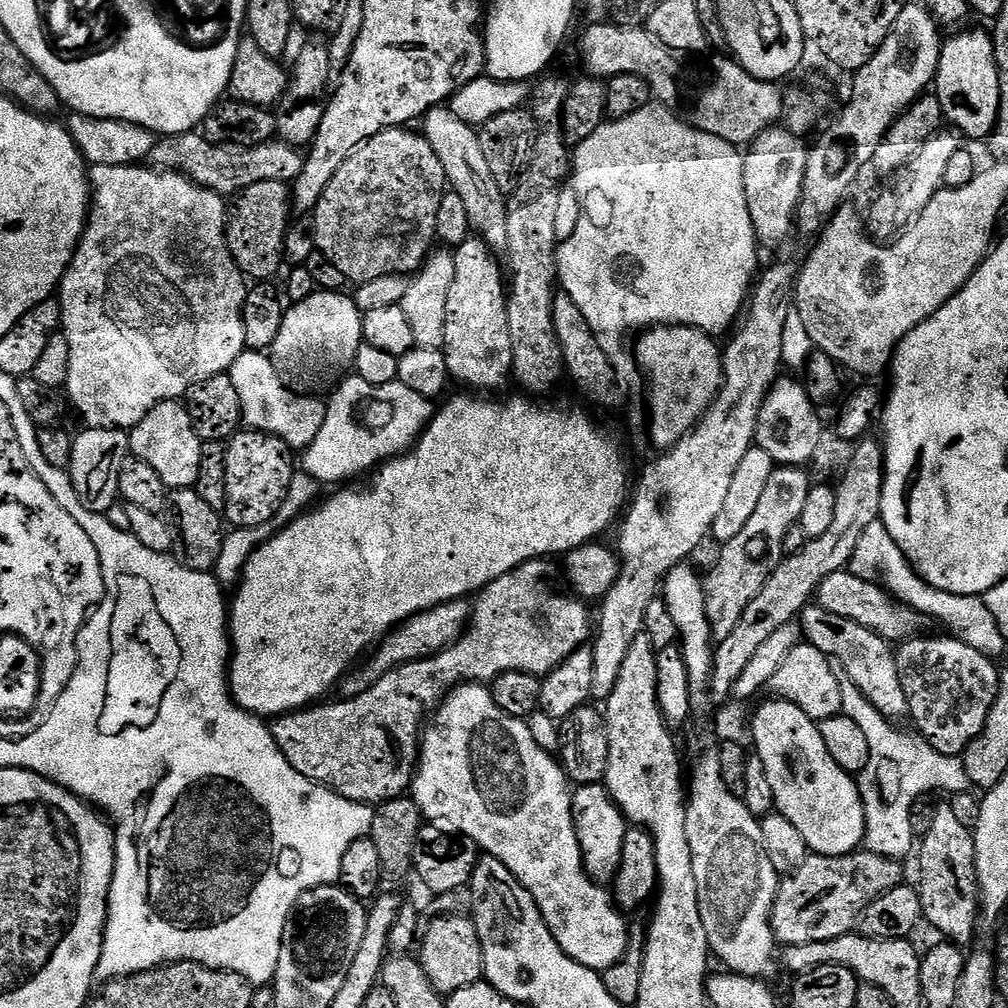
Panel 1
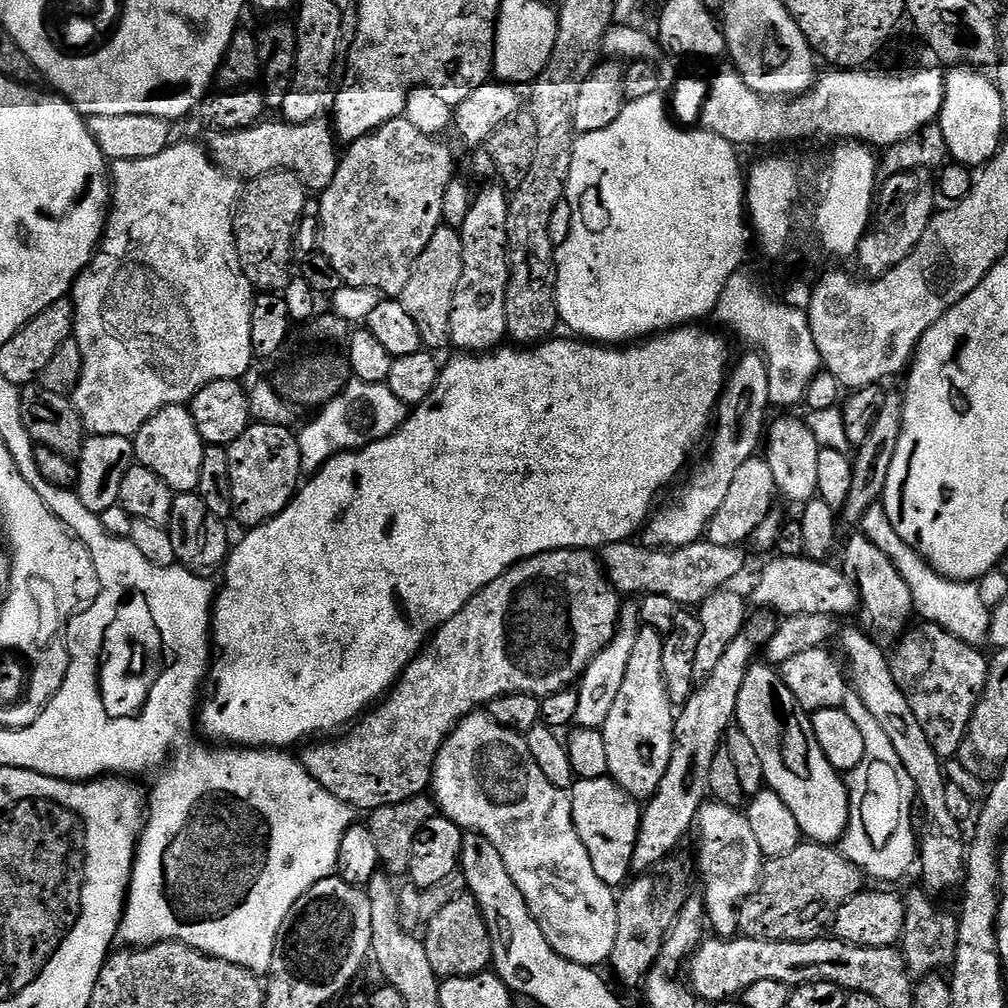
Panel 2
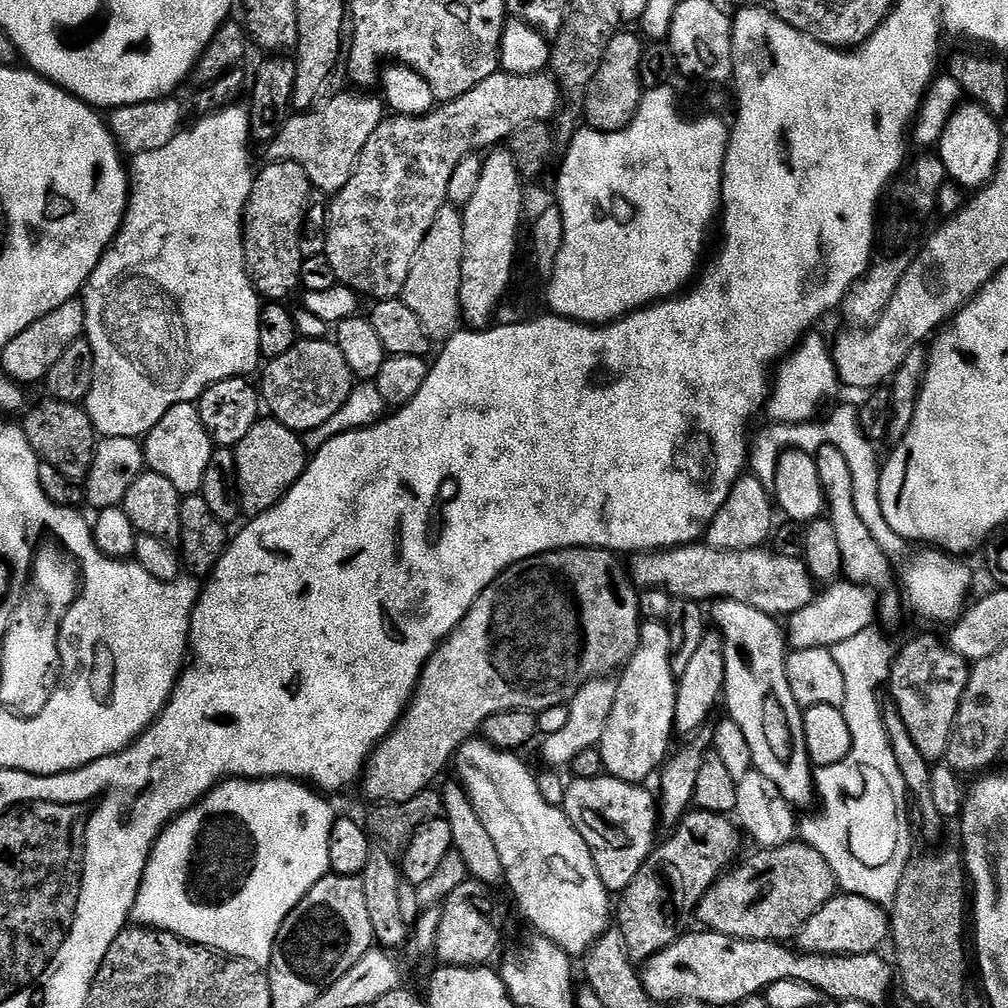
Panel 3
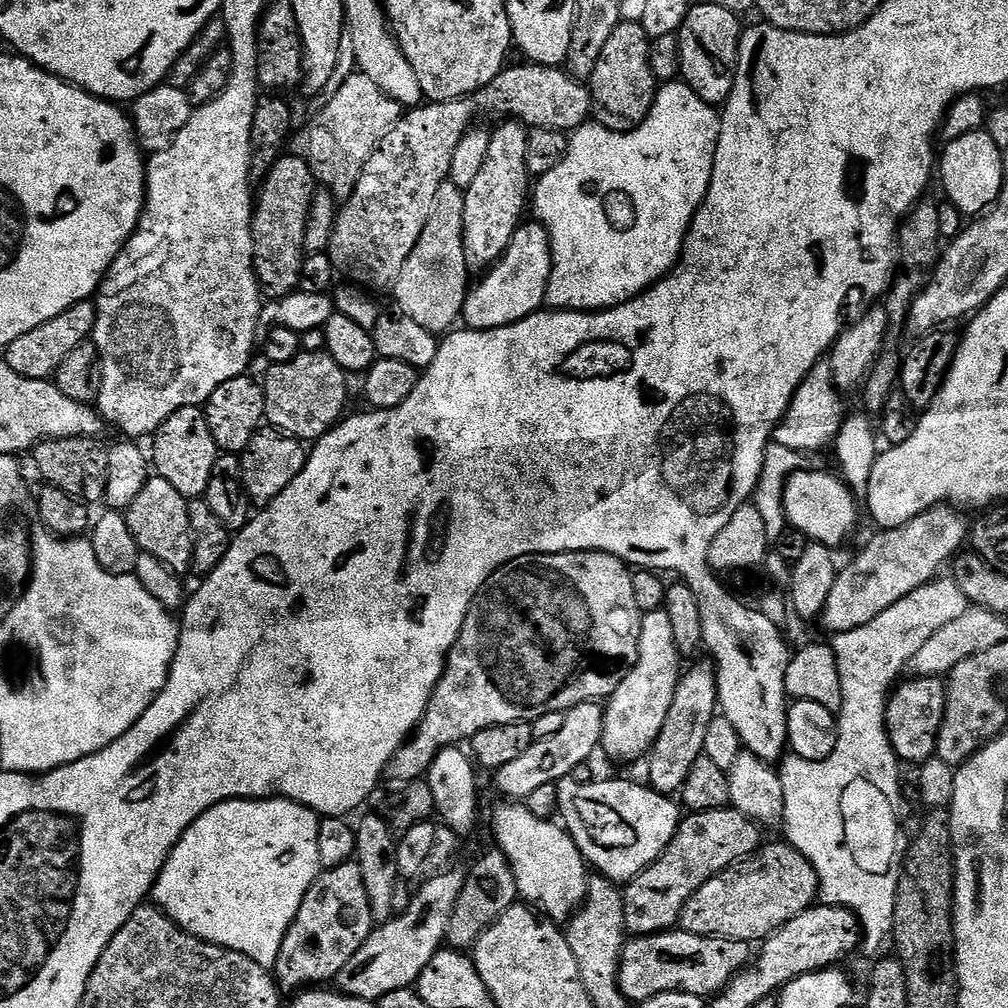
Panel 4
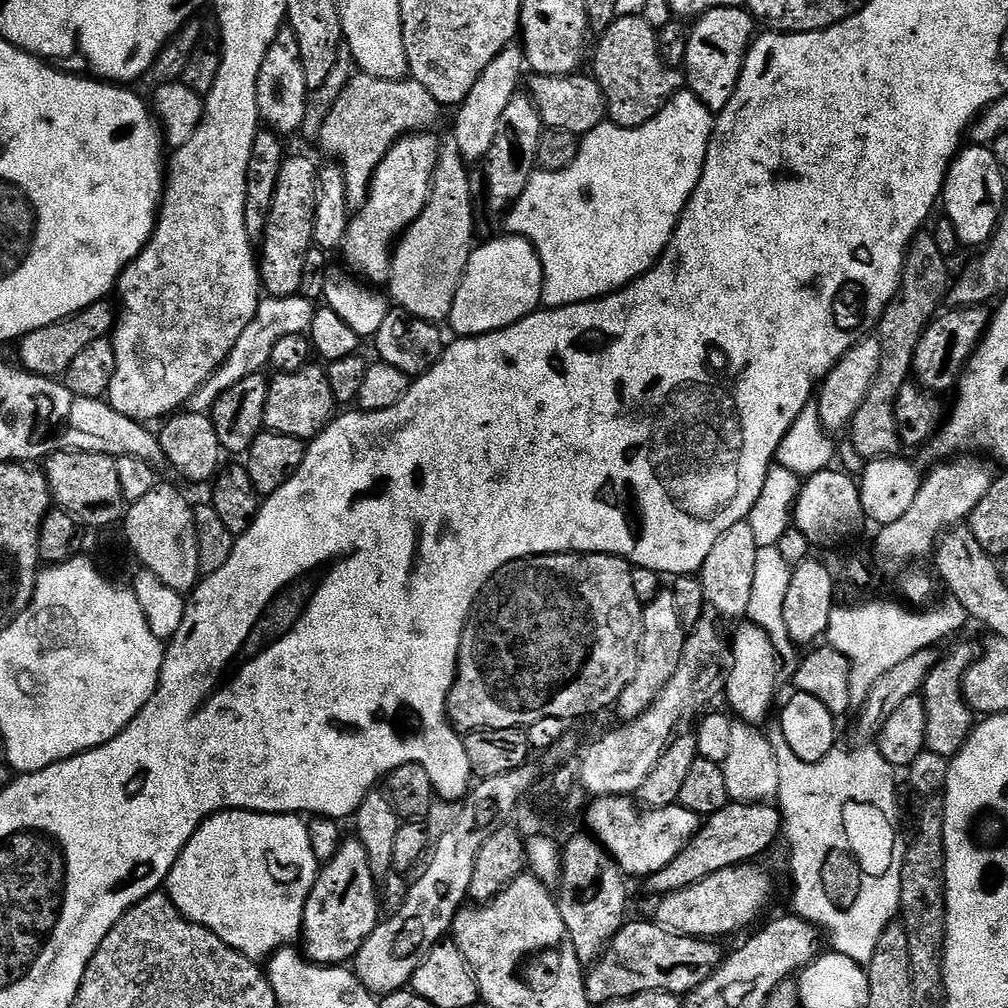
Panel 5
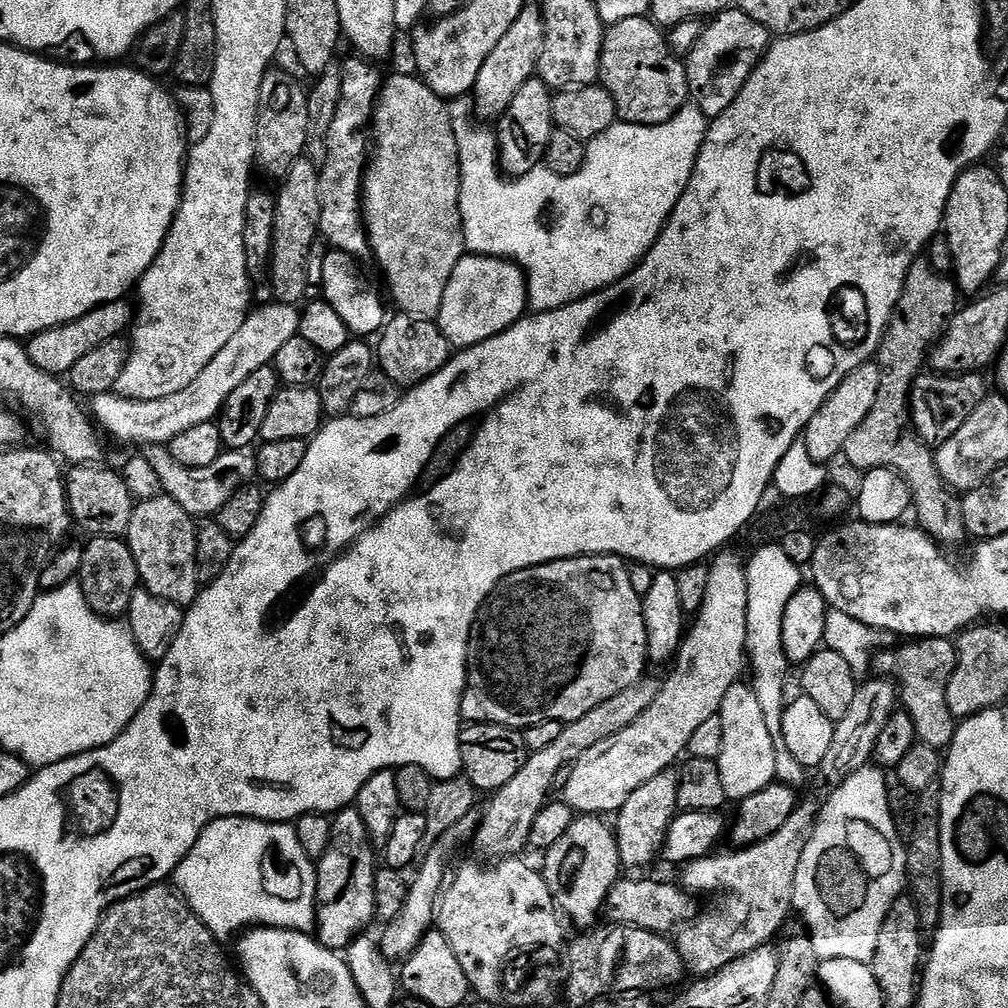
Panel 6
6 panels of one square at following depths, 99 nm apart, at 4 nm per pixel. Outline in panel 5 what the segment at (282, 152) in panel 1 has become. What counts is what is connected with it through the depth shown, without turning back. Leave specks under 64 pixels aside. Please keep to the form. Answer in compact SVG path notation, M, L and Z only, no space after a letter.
M363 74L353 75L352 80L338 94L338 102L326 114L326 122L322 122L322 130L318 137L318 145L328 156L333 156L335 163L342 170L346 182L346 202L349 209L358 210L366 202L368 187L372 185L372 176L378 170L378 162L386 158L388 153L403 136L410 136L414 132L435 129L440 120L442 105L436 101L434 94L426 90L417 80L405 78L402 80L387 80L374 78Z

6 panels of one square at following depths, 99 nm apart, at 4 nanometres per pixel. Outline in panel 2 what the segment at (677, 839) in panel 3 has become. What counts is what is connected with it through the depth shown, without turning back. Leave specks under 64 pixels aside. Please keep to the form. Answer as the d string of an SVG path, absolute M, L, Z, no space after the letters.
M640 874L629 879L619 889L616 898L618 934L614 934L610 967L628 988L636 988L639 984L641 987L647 981L649 972L660 957L665 935L676 924L682 906L690 896L682 877L656 875Z

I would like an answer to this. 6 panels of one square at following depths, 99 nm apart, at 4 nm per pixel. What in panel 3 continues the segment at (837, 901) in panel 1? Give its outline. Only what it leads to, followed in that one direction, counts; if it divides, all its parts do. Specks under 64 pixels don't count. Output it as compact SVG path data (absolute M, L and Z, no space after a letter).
M793 842L777 848L760 848L741 868L734 868L721 875L712 889L700 899L694 916L697 921L700 919L704 923L701 925L705 929L733 936L735 940L791 941L800 927L815 912L822 910L822 906L826 906L826 902L830 902L830 898L838 892L834 870L830 870L826 858L822 858L818 850L803 842Z

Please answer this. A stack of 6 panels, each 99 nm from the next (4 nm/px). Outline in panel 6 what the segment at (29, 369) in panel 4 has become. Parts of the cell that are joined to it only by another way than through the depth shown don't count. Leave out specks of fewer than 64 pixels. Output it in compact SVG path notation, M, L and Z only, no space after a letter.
M125 298L106 302L86 314L82 314L82 318L74 318L65 324L35 332L26 340L30 362L34 362L34 366L38 366L38 370L46 370L46 374L61 378L67 377L69 370L85 354L90 354L90 350L102 346L102 342L121 339L131 329L134 319L134 304L133 301L132 304L130 301L131 299Z

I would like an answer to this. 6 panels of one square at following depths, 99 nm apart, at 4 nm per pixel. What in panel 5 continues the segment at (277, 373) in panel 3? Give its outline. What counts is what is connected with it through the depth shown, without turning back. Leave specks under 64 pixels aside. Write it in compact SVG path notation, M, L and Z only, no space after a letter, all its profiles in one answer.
M317 366L298 370L298 374L273 375L268 381L266 394L266 418L264 426L267 431L278 434L290 434L305 442L320 435L337 415L336 396L332 393L332 384L328 376Z

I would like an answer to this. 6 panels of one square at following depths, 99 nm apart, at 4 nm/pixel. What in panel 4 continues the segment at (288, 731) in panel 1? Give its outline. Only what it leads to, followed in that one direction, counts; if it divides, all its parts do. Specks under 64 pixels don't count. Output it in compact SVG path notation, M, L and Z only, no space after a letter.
M555 552L554 554L545 554L544 556L523 556L517 560L510 561L509 564L503 564L498 571L492 573L490 579L484 583L482 590L474 598L474 602L470 606L470 610L462 622L460 636L457 638L456 644L452 648L452 653L448 655L448 664L444 667L442 678L438 682L438 686L430 698L430 702L424 711L424 716L420 720L419 726L413 731L412 735L405 740L404 745L394 754L394 758L389 762L386 769L387 775L389 777L392 775L393 778L396 779L393 781L399 782L401 785L406 785L410 783L411 780L423 780L431 773L432 763L436 761L436 756L443 748L463 745L463 740L464 743L471 741L472 736L478 734L478 730L486 730L490 726L502 726L503 724L523 724L542 718L542 714L554 714L555 712L563 712L566 714L574 706L578 706L579 704L607 701L608 697L614 694L614 690L618 690L618 686L622 686L622 678L626 678L626 674L630 674L630 670L638 662L638 642L640 641L640 618L642 613L638 610L638 602L634 602L634 582L632 581L632 573L633 569L625 564L623 560L620 560L616 556L606 554L605 552Z

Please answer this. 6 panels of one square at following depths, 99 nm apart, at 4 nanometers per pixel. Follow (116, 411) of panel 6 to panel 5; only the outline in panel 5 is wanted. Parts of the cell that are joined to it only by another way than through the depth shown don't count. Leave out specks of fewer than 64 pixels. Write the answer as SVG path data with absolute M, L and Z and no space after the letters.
M299 294L286 298L268 296L261 299L250 326L246 326L246 330L242 330L238 342L234 342L234 350L230 350L228 357L221 362L220 369L192 396L191 411L211 413L218 398L222 398L222 394L226 394L226 390L230 390L230 386L242 382L242 378L250 378L250 374L264 372L268 368L270 350L274 350L274 342L286 338L286 334L307 334L314 322L316 309L317 305L313 301Z

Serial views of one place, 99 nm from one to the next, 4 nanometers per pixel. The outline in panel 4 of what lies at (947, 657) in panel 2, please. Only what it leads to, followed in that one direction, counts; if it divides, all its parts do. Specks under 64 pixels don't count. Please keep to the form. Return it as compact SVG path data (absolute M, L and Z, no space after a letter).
M938 676L908 678L908 681L902 684L887 697L884 721L890 746L896 752L896 759L905 765L919 766L935 757L938 734L944 721L948 689L945 681Z

